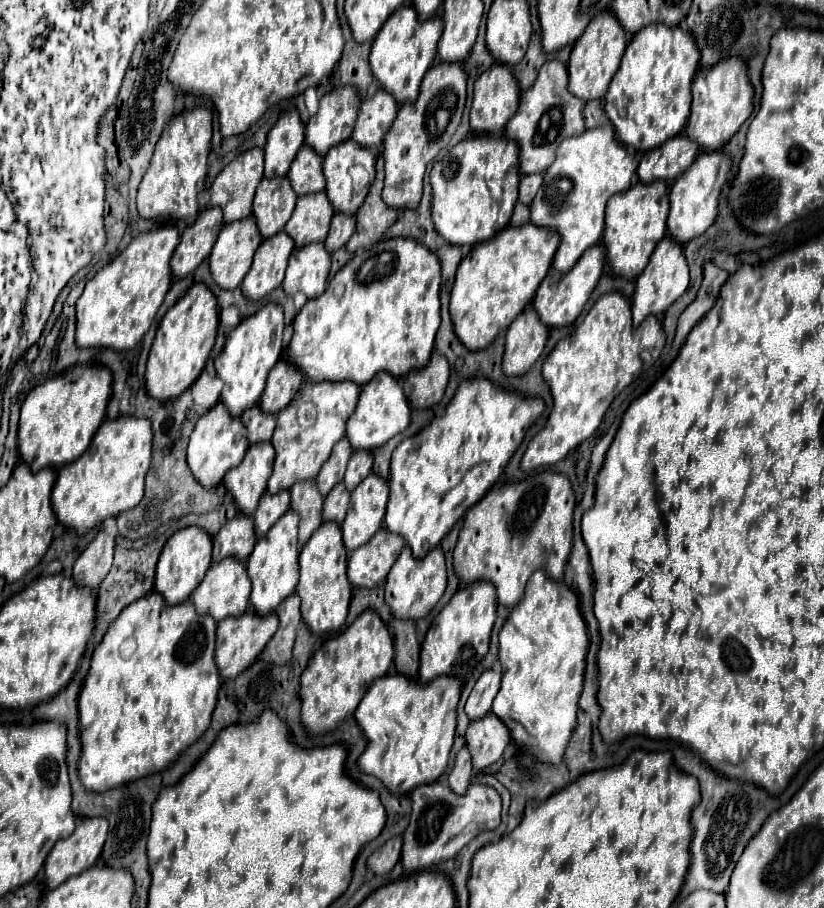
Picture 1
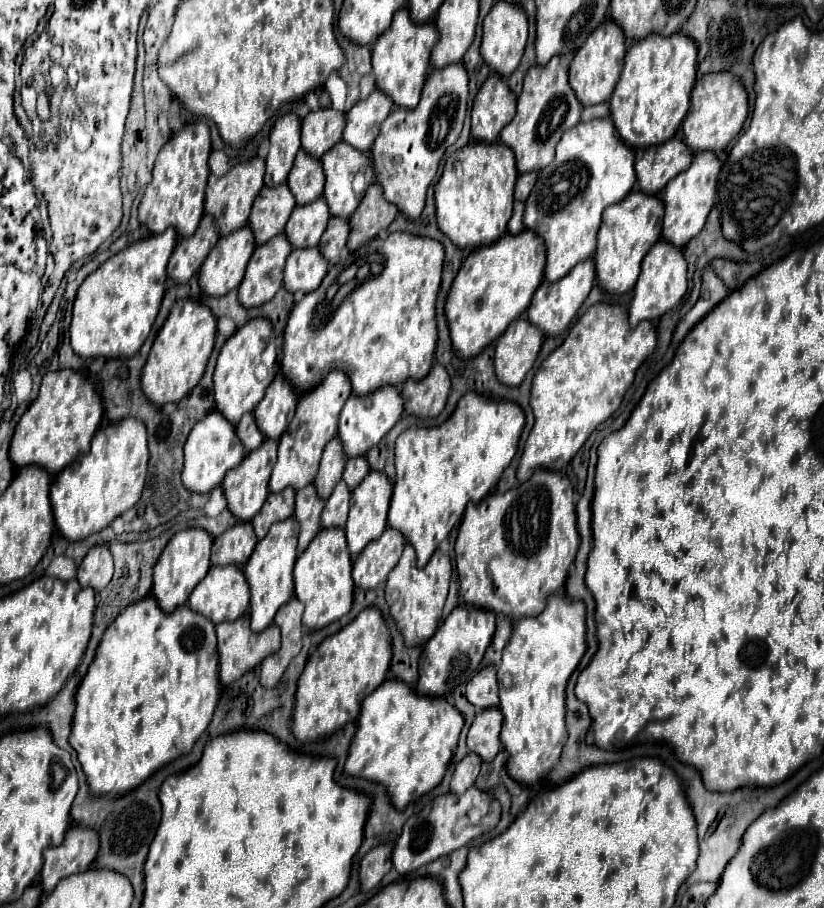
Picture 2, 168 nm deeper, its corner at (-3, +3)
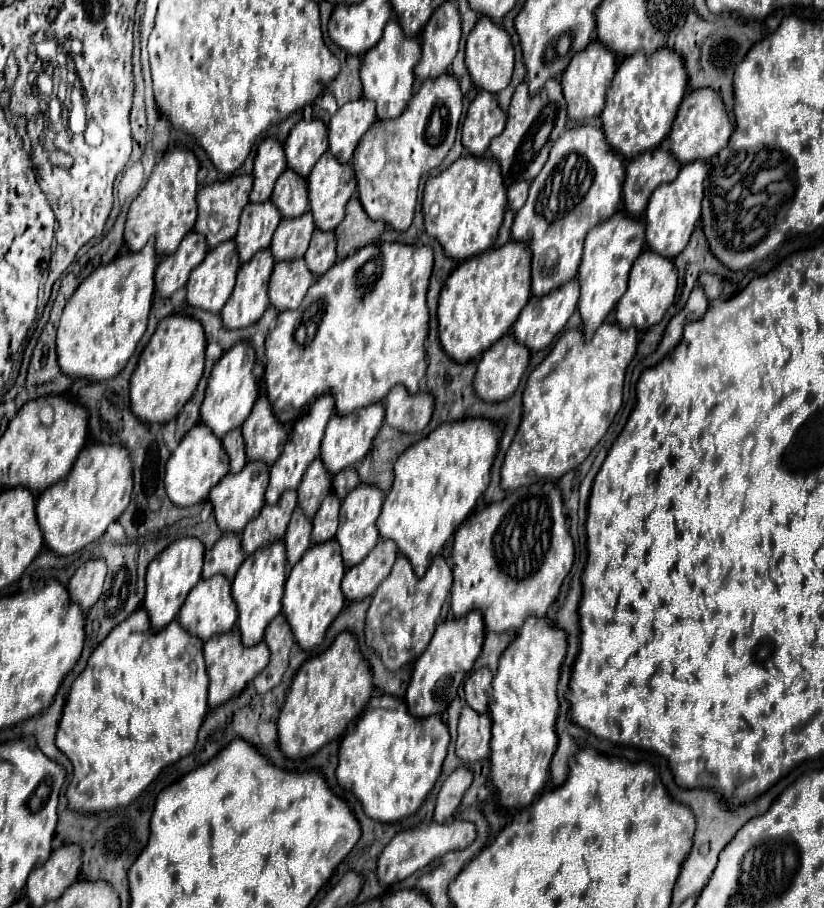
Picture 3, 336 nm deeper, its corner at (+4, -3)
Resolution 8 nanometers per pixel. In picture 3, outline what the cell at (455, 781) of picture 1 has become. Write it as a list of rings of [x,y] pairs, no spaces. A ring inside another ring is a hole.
[[[465,767],[455,769],[447,777],[447,781],[443,783],[443,787],[439,789],[439,795],[437,795],[437,805],[435,805],[435,815],[433,815],[435,821],[449,821],[453,817],[453,813],[459,807],[471,781],[473,781],[473,773]]]

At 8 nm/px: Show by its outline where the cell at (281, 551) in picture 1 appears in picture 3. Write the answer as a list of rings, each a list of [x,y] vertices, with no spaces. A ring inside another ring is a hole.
[[[275,541],[273,545],[249,555],[243,561],[243,565],[239,567],[239,571],[233,579],[231,595],[239,609],[237,627],[239,627],[243,645],[257,645],[263,639],[265,627],[271,623],[271,619],[275,615],[281,613],[281,597],[283,597],[283,587],[285,587],[285,579],[287,579],[285,563],[287,561],[285,561],[283,541]]]

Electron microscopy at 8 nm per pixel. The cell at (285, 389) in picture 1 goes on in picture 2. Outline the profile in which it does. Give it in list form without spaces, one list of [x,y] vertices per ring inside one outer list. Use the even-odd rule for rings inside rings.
[[[278,373],[270,383],[270,387],[266,389],[264,399],[254,409],[254,419],[258,429],[270,439],[280,439],[290,419],[294,417],[296,403],[298,403],[298,397],[290,381],[286,381],[286,377]]]

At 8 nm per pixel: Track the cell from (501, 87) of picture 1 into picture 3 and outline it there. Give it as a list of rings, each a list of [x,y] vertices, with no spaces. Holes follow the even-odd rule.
[[[479,91],[473,103],[469,105],[469,111],[461,129],[463,147],[475,157],[483,157],[489,149],[491,139],[503,133],[505,121],[507,121],[507,115],[499,107],[497,97],[487,91]]]

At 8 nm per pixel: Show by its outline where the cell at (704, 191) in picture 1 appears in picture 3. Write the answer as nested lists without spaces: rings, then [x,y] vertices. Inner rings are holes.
[[[693,161],[681,167],[679,177],[667,185],[659,185],[655,193],[651,195],[651,201],[645,209],[645,243],[651,251],[675,259],[685,245],[689,243],[689,237],[693,233],[695,223],[701,217],[701,199],[703,199],[703,181],[707,177],[707,165],[705,161]]]

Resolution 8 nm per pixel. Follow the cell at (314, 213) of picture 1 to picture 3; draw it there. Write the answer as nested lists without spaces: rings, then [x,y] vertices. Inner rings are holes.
[[[305,213],[297,219],[283,219],[271,243],[271,253],[275,263],[301,259],[309,247],[313,231],[315,231],[315,225],[313,225],[311,213]]]

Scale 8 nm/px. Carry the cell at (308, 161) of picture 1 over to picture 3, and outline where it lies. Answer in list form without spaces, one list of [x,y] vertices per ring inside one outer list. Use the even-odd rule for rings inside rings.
[[[285,169],[283,175],[277,179],[271,201],[279,209],[283,219],[295,219],[307,213],[309,199],[307,199],[307,183],[291,169]]]

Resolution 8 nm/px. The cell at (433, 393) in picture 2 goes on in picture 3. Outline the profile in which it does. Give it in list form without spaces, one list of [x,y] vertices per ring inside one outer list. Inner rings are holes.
[[[395,385],[385,397],[385,407],[385,423],[389,427],[403,433],[419,433],[431,419],[433,399],[425,391],[409,395],[403,385]]]

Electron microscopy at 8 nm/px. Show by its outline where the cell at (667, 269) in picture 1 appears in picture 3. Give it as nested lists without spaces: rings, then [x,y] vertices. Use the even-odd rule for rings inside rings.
[[[645,249],[635,259],[629,275],[629,287],[617,303],[615,317],[619,327],[627,329],[633,325],[637,327],[637,331],[647,331],[649,327],[653,327],[663,319],[665,311],[675,299],[675,291],[677,291],[677,269],[673,261],[667,261],[667,257],[659,257],[657,253],[651,253],[649,249]]]

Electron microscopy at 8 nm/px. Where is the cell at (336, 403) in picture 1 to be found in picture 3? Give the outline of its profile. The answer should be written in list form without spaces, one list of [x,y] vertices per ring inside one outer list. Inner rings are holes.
[[[325,393],[293,423],[293,427],[289,431],[289,439],[285,443],[285,449],[283,449],[283,453],[279,455],[279,459],[271,467],[269,487],[267,487],[267,493],[265,493],[265,503],[273,505],[281,497],[281,493],[285,493],[287,489],[297,489],[299,487],[305,469],[319,455],[321,437],[323,437],[323,431],[325,431],[325,427],[327,427],[327,423],[329,423],[333,413],[335,413],[335,401],[333,401],[333,397],[329,393]]]

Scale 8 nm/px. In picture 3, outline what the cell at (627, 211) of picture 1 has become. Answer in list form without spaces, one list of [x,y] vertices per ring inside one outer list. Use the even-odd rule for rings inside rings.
[[[621,211],[621,213],[615,213],[609,221],[595,225],[587,233],[585,245],[583,245],[583,257],[581,257],[579,273],[577,273],[577,281],[581,287],[577,309],[581,313],[583,333],[587,337],[587,341],[593,337],[595,329],[605,321],[609,311],[617,305],[617,301],[627,291],[627,279],[629,279],[631,265],[633,265],[635,257],[643,251],[643,245],[645,245],[643,231],[645,229],[639,219],[633,219]]]

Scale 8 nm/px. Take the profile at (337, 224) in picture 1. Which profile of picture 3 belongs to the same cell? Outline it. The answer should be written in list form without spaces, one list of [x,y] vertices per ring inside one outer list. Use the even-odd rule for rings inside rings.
[[[315,229],[311,245],[305,253],[305,263],[311,269],[311,273],[315,277],[327,273],[327,269],[333,267],[333,263],[337,261],[335,255],[335,235],[331,231],[319,231]]]

